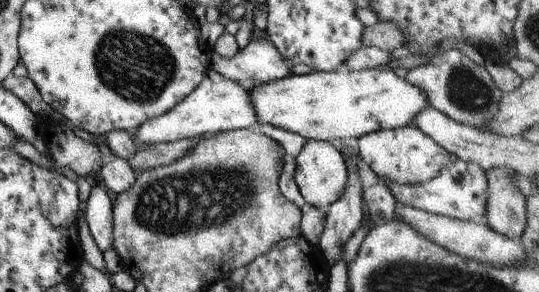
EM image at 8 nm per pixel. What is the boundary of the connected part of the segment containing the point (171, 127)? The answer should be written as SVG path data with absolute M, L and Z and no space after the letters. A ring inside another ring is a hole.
M207 69L200 83L172 109L144 120L135 130L132 140L139 148L167 144L176 140L194 140L230 130L255 128L256 118L247 91L237 83Z

